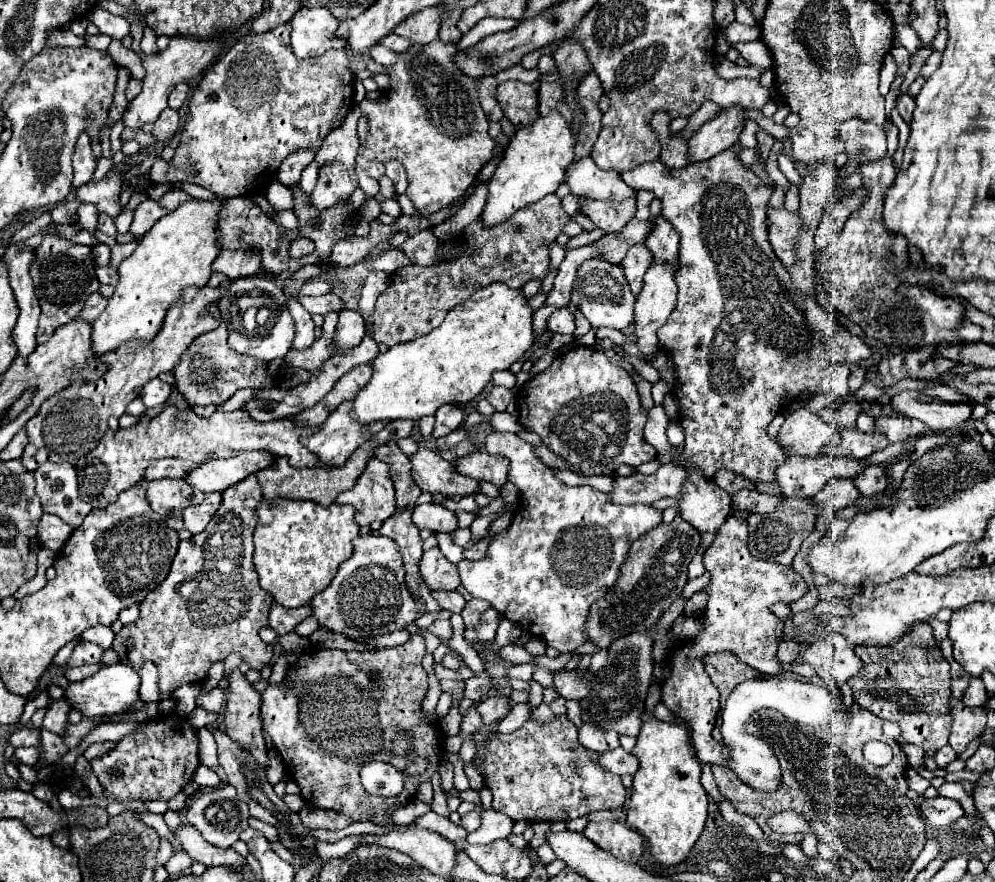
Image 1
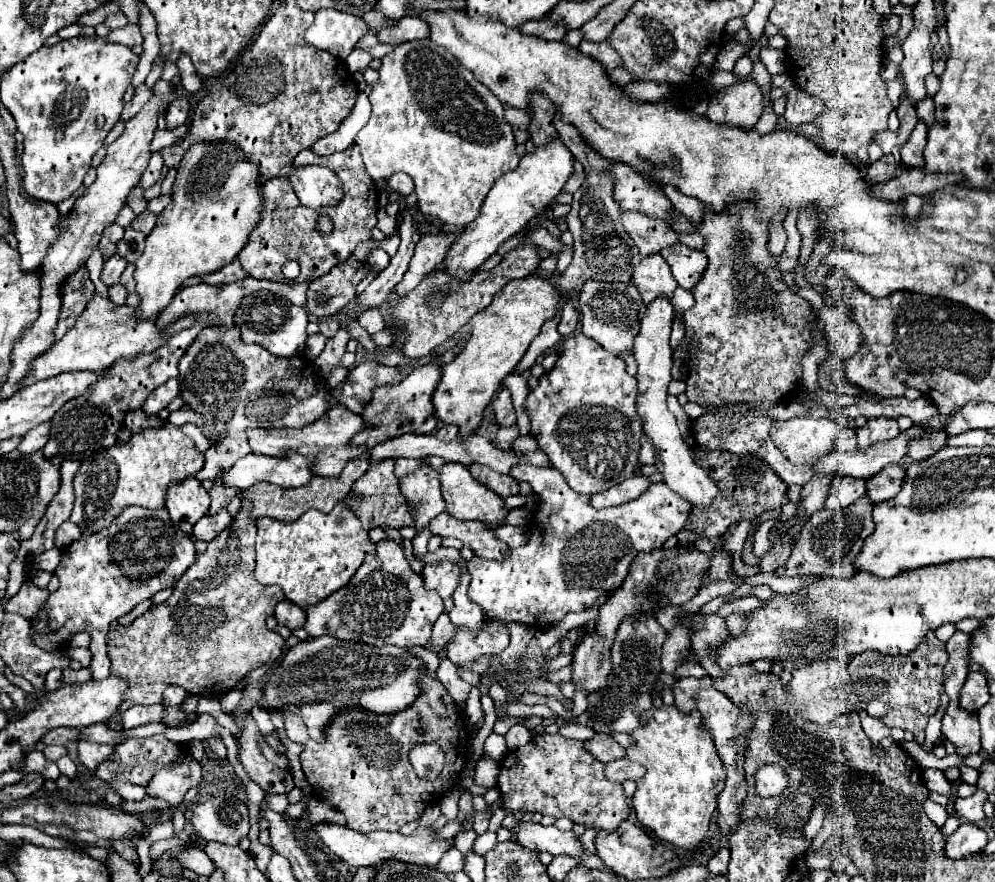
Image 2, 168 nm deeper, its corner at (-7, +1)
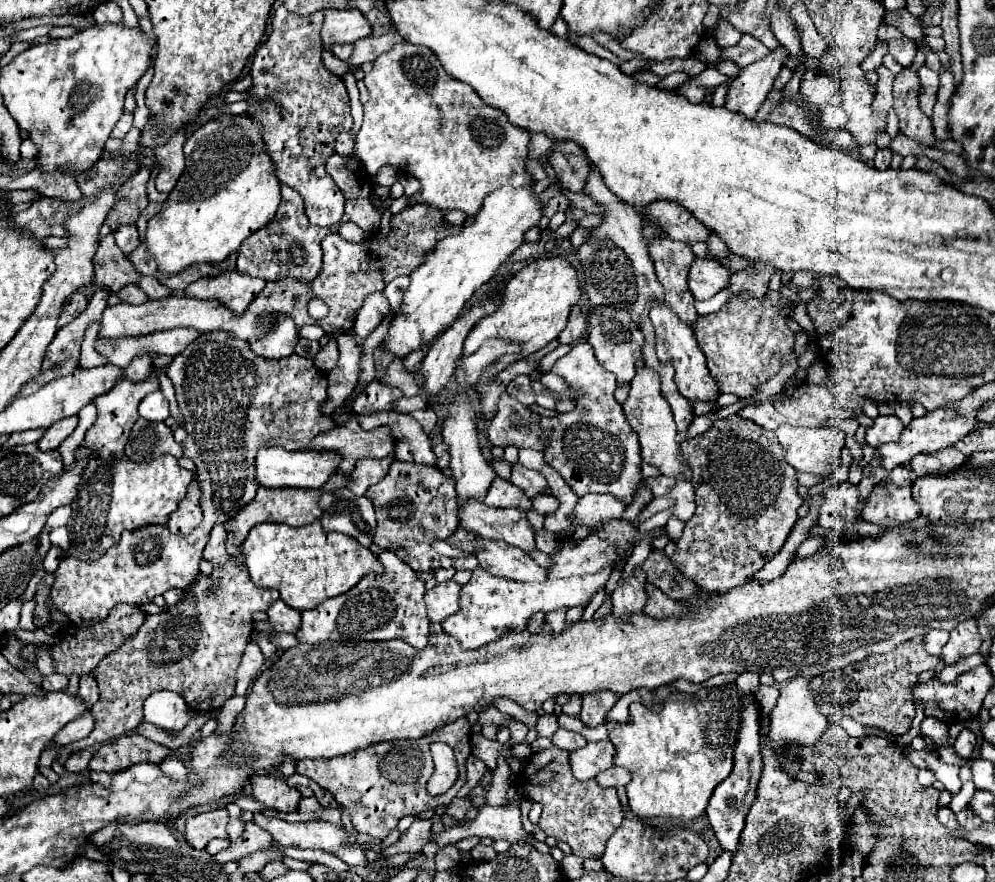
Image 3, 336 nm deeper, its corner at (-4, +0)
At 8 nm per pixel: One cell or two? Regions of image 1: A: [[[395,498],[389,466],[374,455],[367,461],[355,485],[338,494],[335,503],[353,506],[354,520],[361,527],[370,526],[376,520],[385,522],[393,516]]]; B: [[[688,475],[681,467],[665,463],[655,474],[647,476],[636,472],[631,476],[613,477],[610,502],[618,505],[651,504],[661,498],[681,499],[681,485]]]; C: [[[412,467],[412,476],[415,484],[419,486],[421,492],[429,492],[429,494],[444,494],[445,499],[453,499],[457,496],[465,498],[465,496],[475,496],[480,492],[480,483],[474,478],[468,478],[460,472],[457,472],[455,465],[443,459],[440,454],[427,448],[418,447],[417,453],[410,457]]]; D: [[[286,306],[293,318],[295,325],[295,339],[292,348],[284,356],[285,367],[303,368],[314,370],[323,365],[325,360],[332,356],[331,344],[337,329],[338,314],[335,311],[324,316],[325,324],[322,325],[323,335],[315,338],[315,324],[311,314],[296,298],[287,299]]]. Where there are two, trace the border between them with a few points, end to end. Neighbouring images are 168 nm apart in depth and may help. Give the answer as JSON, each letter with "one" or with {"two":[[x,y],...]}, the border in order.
{"A":"one","B":"one","C":"one","D":{"two":[[316,339],[302,350],[292,347]]}}

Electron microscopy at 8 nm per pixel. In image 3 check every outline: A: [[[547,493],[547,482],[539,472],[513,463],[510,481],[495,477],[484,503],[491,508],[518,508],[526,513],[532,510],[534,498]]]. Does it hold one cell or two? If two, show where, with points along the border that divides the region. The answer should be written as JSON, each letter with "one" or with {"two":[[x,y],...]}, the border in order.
{"A":{"two":[[509,481],[516,485],[531,501]]}}

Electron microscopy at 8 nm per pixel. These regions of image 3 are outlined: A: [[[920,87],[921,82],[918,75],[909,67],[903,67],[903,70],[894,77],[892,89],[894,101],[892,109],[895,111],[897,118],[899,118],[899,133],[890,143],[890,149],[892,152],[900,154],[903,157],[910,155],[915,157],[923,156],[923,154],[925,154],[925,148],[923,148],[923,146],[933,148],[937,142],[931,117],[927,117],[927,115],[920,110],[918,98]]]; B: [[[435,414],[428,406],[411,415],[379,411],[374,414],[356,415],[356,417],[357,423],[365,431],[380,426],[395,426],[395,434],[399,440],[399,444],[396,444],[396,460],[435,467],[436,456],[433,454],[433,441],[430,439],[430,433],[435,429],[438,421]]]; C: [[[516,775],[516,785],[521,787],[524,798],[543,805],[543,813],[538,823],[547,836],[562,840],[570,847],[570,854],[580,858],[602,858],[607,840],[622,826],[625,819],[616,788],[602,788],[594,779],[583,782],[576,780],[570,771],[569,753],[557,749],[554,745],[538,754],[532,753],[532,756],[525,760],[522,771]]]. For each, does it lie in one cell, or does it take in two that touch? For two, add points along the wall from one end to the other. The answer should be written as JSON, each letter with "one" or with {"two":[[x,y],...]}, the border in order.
{"A":{"two":[[899,133],[910,137],[922,146]]},"B":{"two":[[411,415],[420,426],[429,435]]},"C":"one"}

